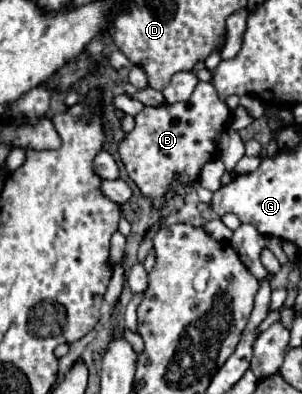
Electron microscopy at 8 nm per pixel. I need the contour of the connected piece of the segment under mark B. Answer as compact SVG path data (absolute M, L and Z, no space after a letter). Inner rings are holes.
M207 81L197 83L197 87L193 89L187 103L163 103L163 105L157 105L157 107L145 107L141 113L135 115L133 131L127 133L123 137L123 141L119 143L119 157L125 165L129 179L141 189L145 199L153 201L153 207L161 209L165 205L165 195L169 191L173 191L175 181L189 185L189 183L195 183L199 179L201 167L207 161L217 157L217 143L215 141L217 141L217 135L223 129L227 129L229 115L231 115L231 109L227 107L225 101L219 99L215 87Z

